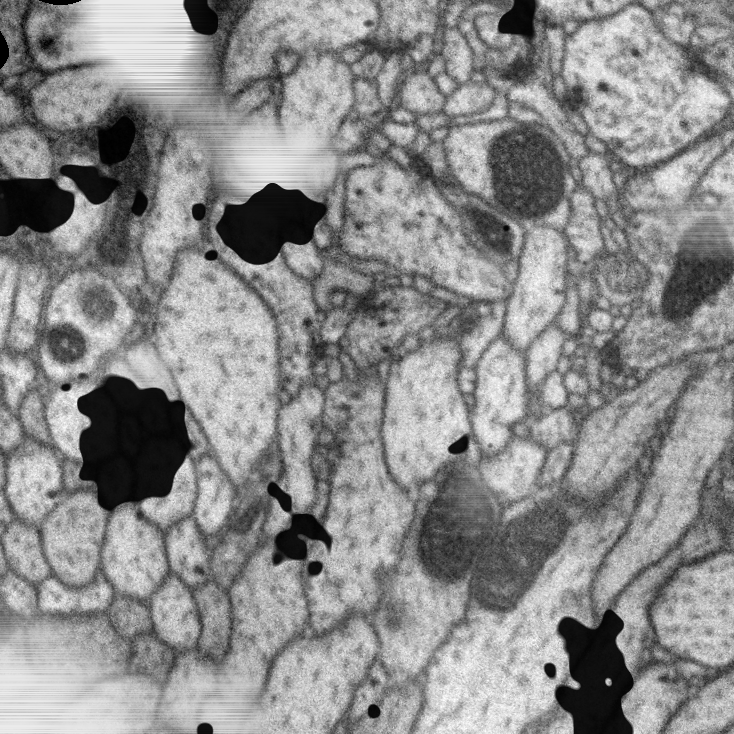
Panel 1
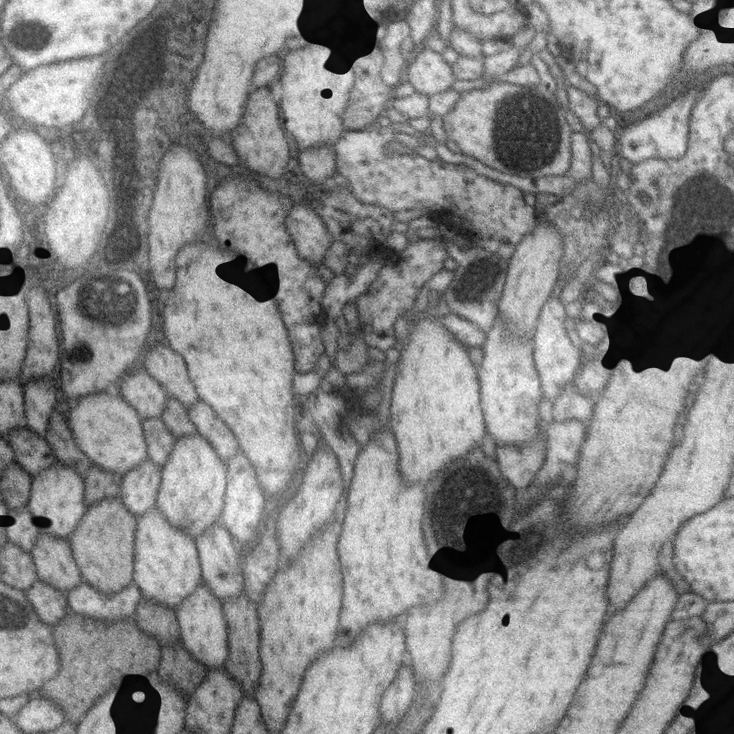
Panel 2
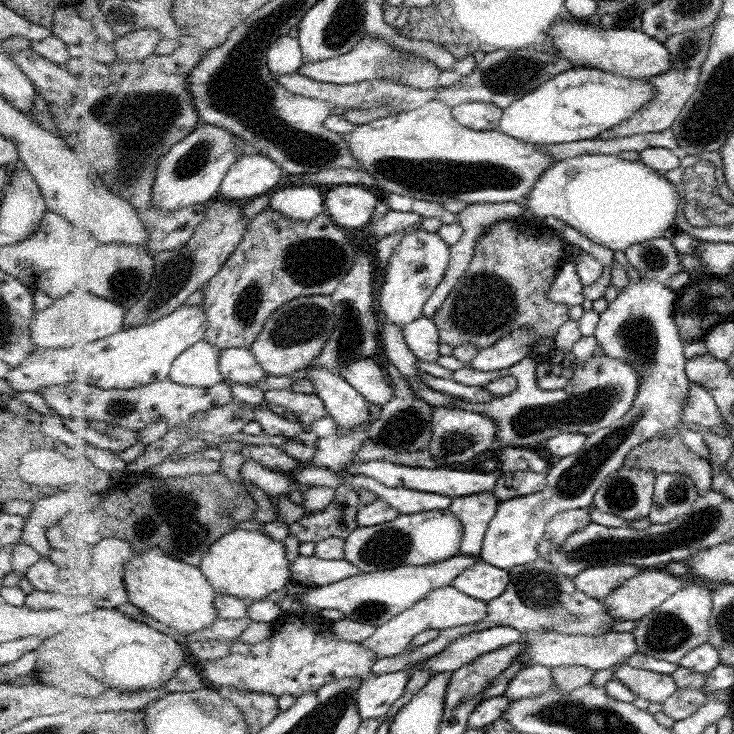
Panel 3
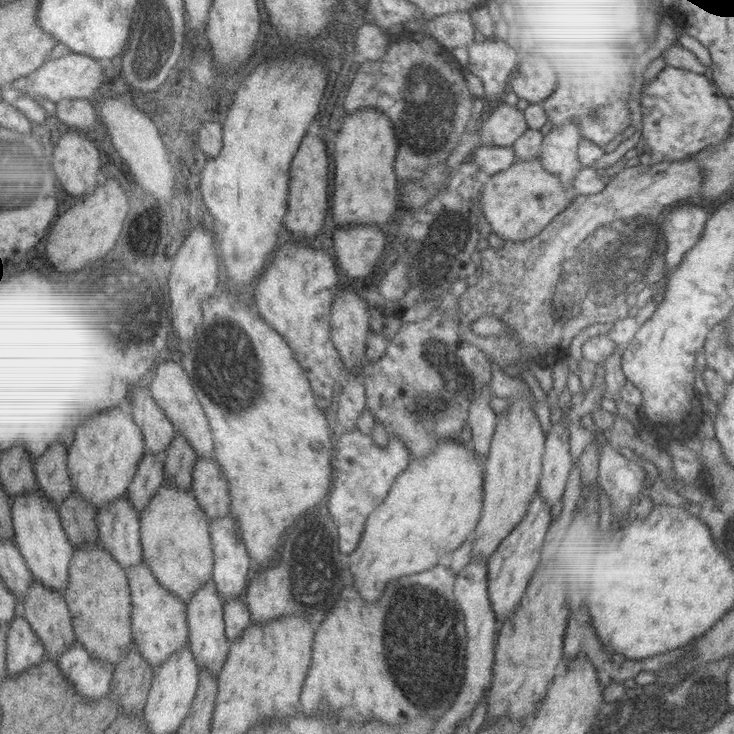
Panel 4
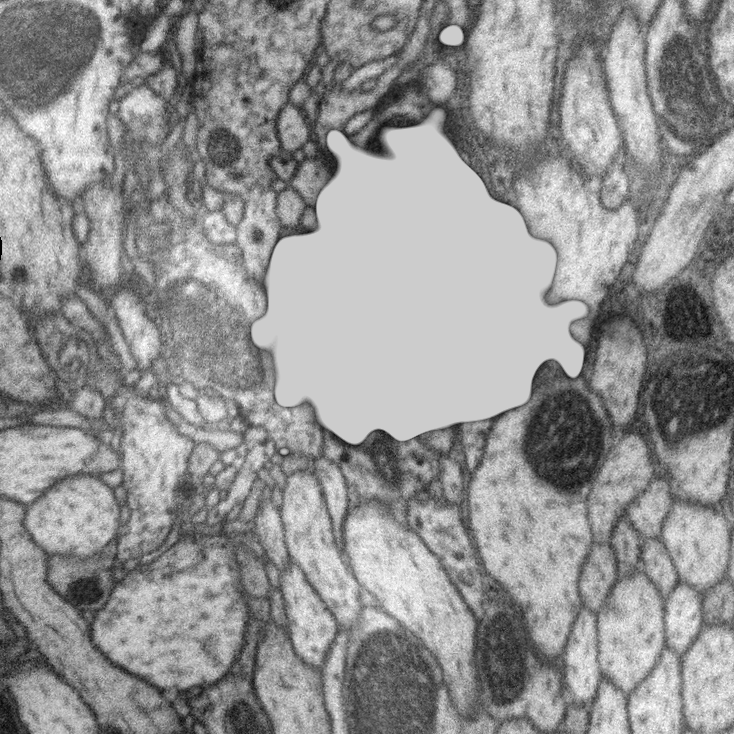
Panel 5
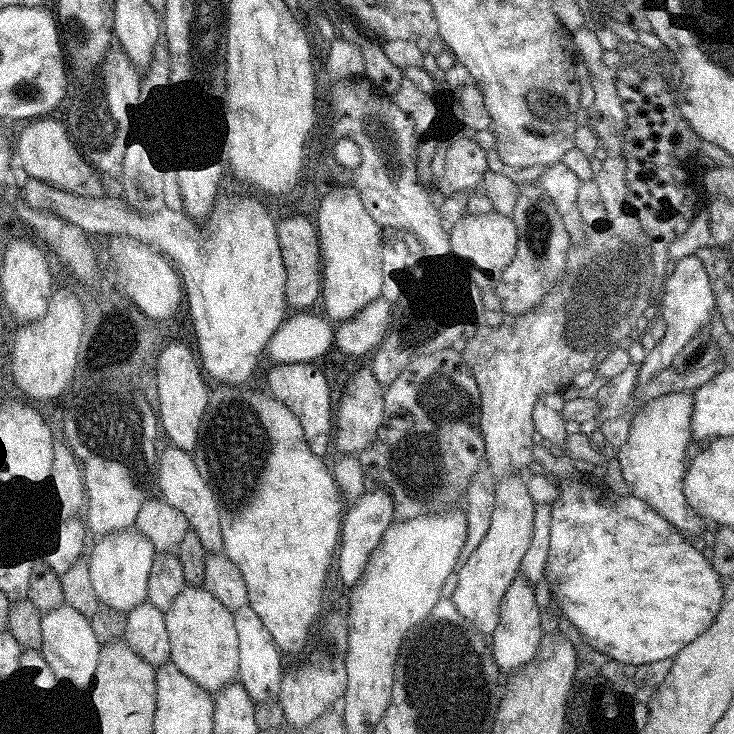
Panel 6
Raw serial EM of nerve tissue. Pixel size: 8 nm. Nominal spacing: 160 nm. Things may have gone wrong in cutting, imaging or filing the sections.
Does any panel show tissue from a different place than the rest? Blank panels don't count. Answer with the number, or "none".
3

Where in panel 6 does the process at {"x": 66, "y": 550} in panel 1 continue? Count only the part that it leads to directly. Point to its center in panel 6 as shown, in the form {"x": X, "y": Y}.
{"x": 122, "y": 696}

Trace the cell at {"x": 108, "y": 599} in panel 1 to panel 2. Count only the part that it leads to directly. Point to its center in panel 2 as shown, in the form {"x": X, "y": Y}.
{"x": 83, "y": 599}

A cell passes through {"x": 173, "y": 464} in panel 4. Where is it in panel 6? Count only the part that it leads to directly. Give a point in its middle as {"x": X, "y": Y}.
{"x": 191, "y": 551}

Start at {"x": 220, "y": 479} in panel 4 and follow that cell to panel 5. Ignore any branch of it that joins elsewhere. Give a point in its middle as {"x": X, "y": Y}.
{"x": 599, "y": 570}

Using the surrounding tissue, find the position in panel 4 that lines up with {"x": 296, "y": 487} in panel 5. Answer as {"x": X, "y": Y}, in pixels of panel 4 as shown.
{"x": 521, "y": 447}

